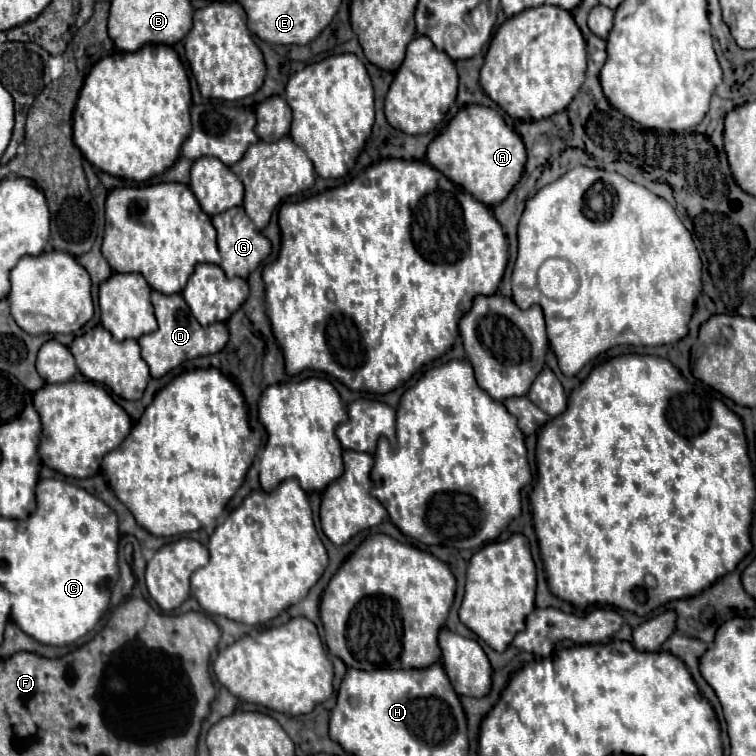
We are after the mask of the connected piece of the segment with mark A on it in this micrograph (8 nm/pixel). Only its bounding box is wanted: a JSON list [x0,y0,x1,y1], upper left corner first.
[426,104,526,206]

